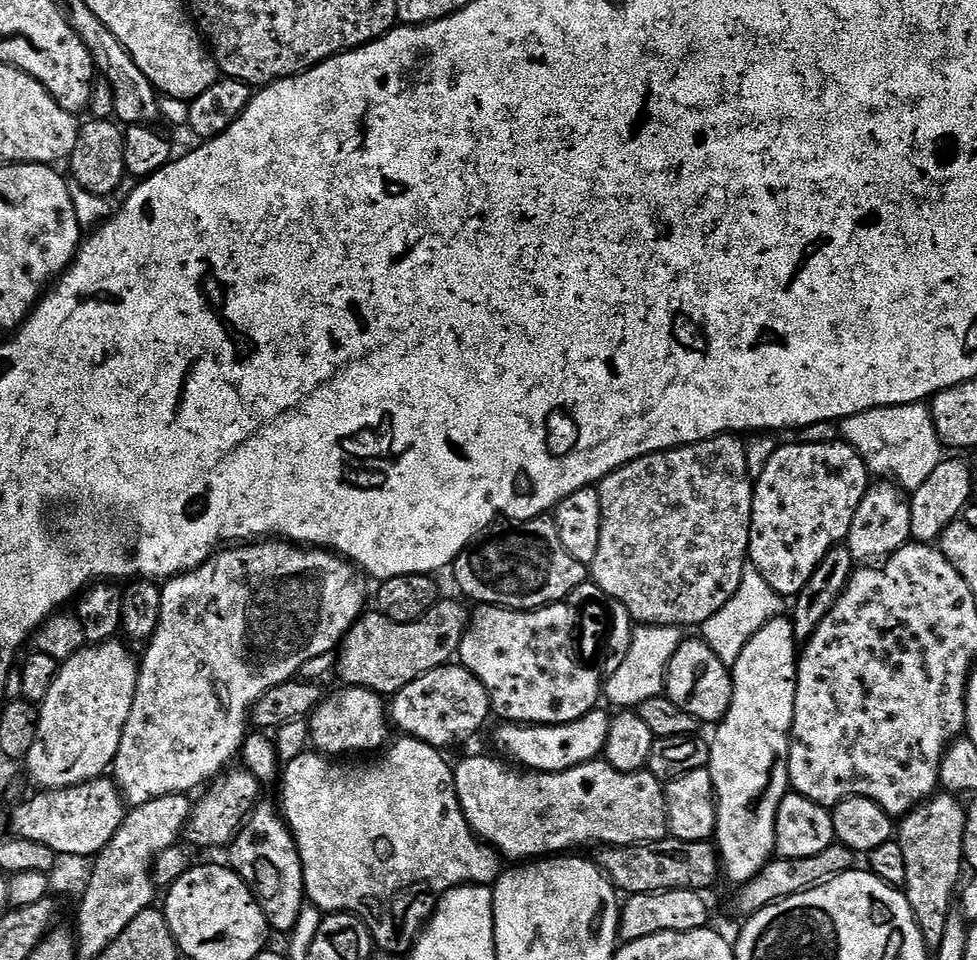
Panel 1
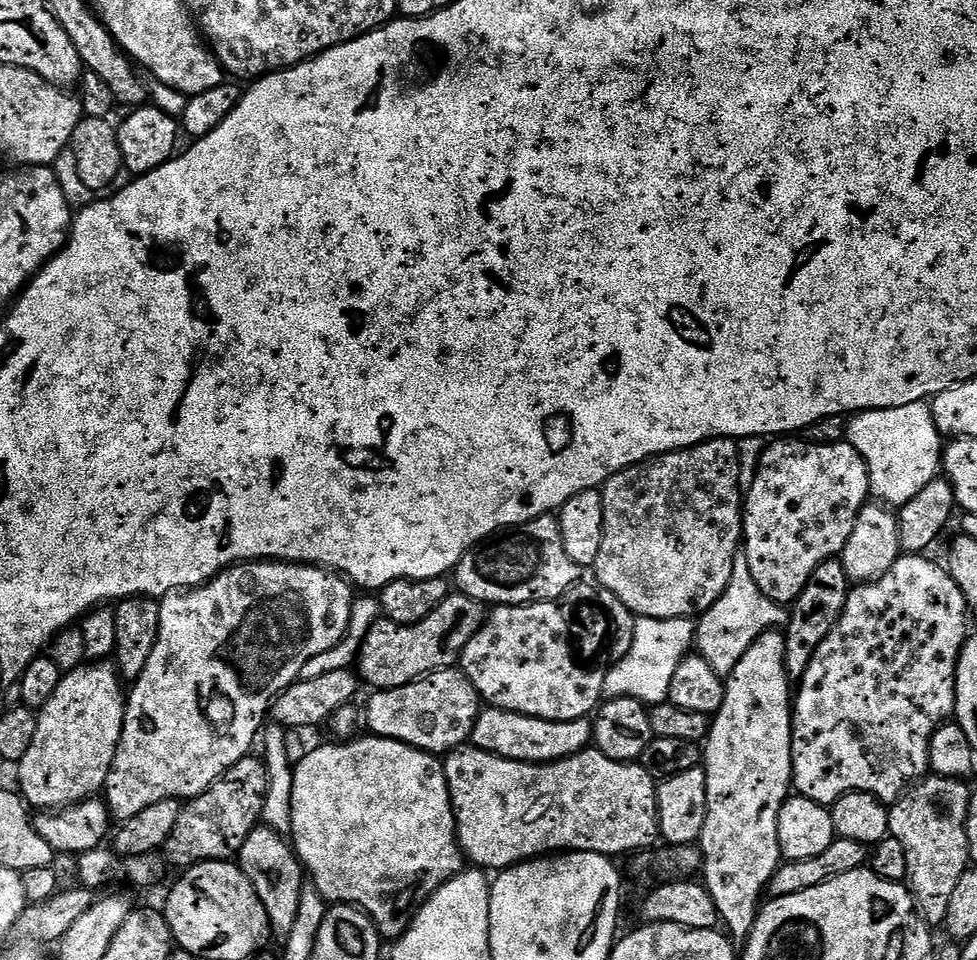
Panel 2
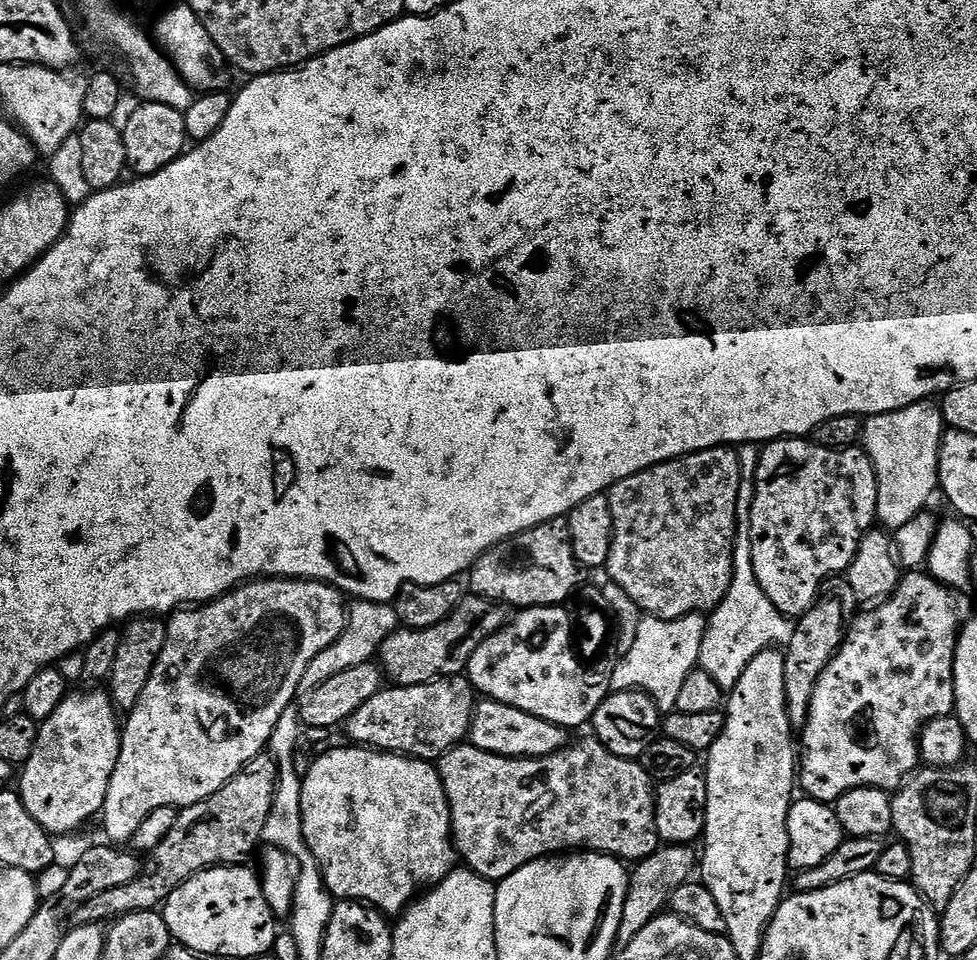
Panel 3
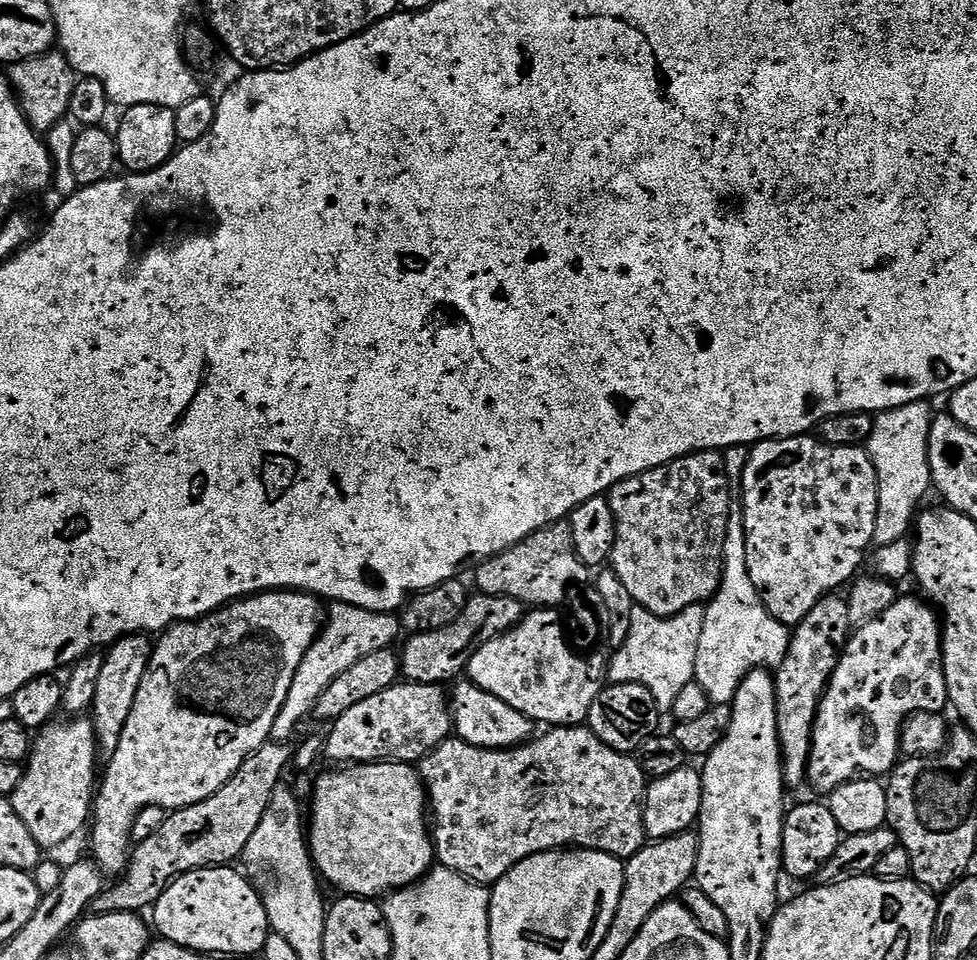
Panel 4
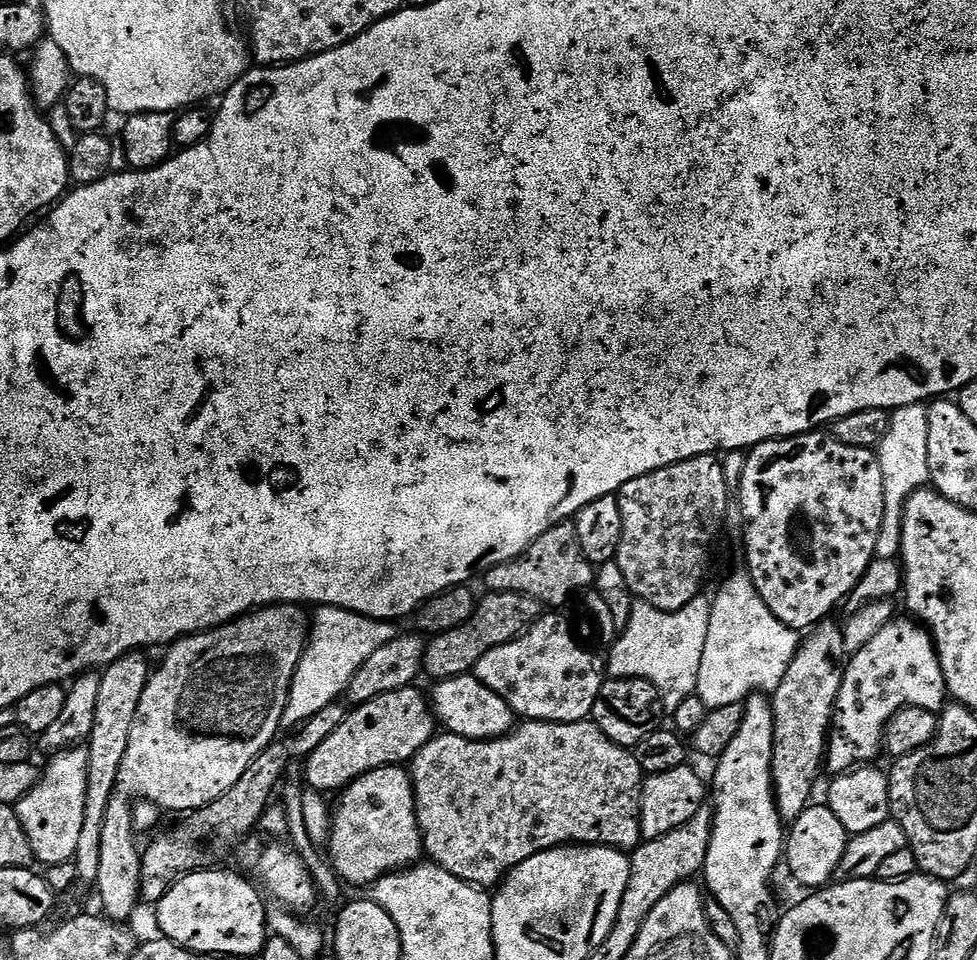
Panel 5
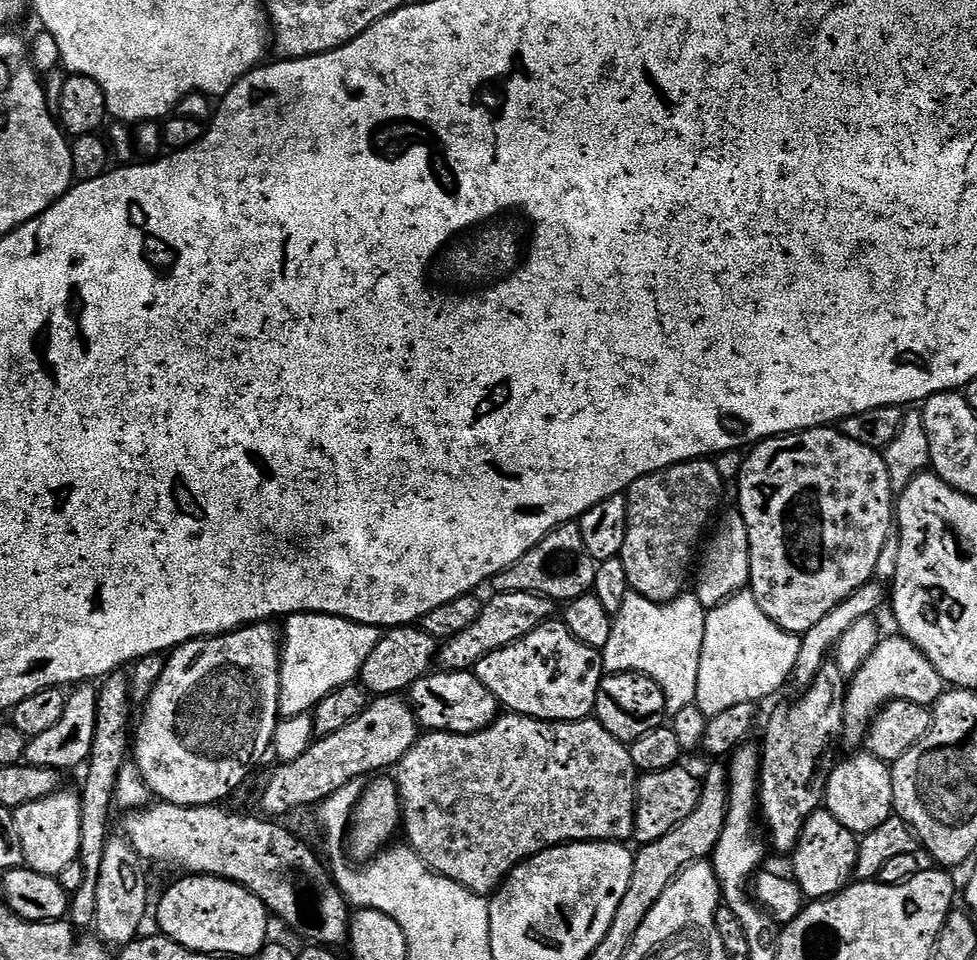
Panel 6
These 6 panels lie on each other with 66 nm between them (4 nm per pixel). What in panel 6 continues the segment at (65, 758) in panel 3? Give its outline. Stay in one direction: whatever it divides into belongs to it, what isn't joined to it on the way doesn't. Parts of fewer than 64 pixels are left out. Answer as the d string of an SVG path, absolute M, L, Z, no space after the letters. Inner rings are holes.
M75 791L55 792L53 796L47 796L38 802L30 802L26 806L15 809L15 813L14 826L18 826L18 838L22 838L24 864L33 872L59 877L60 872L66 870L66 866L70 866L70 862L78 859L82 818L80 798Z

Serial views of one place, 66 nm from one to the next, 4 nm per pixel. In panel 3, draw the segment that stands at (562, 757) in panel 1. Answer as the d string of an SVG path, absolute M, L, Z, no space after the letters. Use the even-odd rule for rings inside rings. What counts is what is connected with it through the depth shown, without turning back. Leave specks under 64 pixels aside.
M481 699L472 709L470 742L478 750L499 756L549 756L561 752L570 743L569 729L559 728L554 722L534 718L522 710L514 710L497 700Z

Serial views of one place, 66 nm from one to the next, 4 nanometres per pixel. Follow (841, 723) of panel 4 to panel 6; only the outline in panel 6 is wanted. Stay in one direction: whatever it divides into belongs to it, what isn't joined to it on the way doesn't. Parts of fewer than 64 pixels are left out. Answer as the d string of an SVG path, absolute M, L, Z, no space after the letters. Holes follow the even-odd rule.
M893 634L892 637L881 639L880 645L874 650L874 654L870 654L870 658L866 658L862 670L858 670L858 674L854 674L846 684L844 694L844 735L843 743L848 743L852 750L865 743L868 735L868 726L872 723L876 713L883 710L892 700L909 700L910 702L918 702L925 706L935 704L938 697L946 690L944 679L938 674L938 670L934 670L934 666L930 662L930 658L926 658L926 654L922 654L922 650L915 648L905 636Z

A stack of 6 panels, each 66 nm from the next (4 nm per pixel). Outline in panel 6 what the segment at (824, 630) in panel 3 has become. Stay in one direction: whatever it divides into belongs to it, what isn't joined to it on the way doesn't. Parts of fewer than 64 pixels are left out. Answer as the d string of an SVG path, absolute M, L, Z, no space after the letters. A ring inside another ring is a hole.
M826 662L818 674L814 678L814 682L809 688L803 689L799 693L800 697L793 702L789 708L780 708L772 716L772 721L764 728L764 744L759 745L760 749L760 810L758 813L759 819L762 821L763 827L766 829L766 840L769 845L772 844L780 852L791 854L796 851L796 843L800 841L802 830L806 826L806 822L810 818L810 814L814 814L820 807L824 798L824 788L828 784L828 774L833 767L834 759L832 760L831 748L835 746L844 735L844 694L846 691L846 678L838 670L838 666L834 662Z

